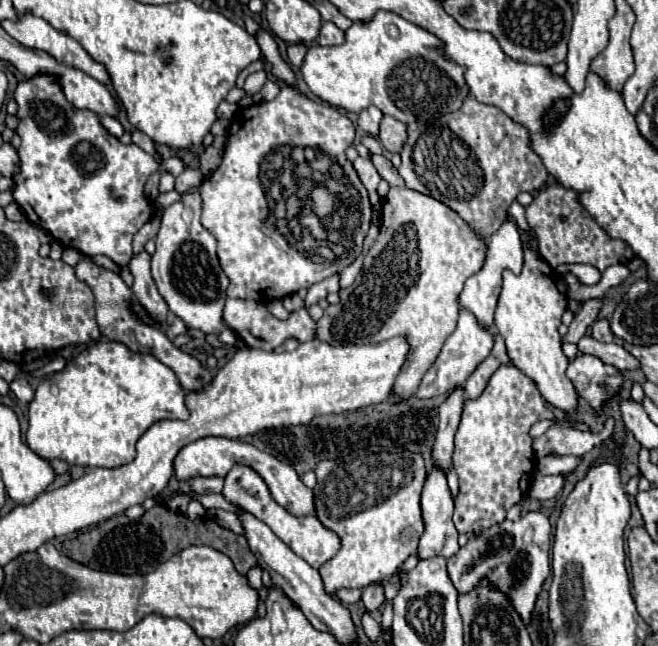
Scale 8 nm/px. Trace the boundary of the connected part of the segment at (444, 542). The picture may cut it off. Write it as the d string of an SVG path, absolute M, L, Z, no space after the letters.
M433 465L433 469L427 475L425 487L423 487L423 495L421 495L421 511L423 511L423 521L425 521L425 533L419 541L419 557L435 557L441 555L445 559L453 557L459 551L459 543L457 543L457 529L453 525L453 497L447 485L447 475L443 469L439 469L437 465Z

